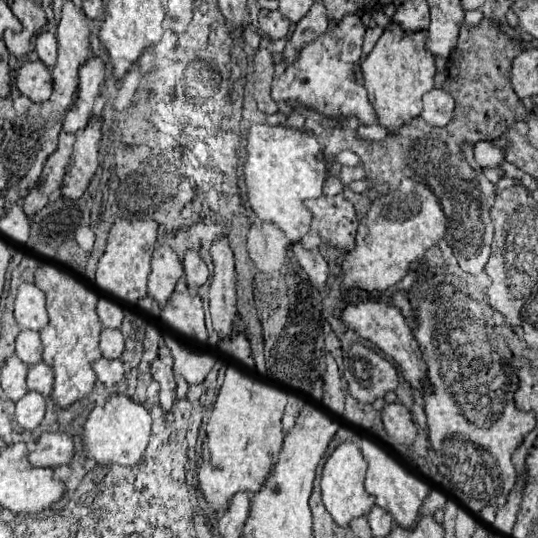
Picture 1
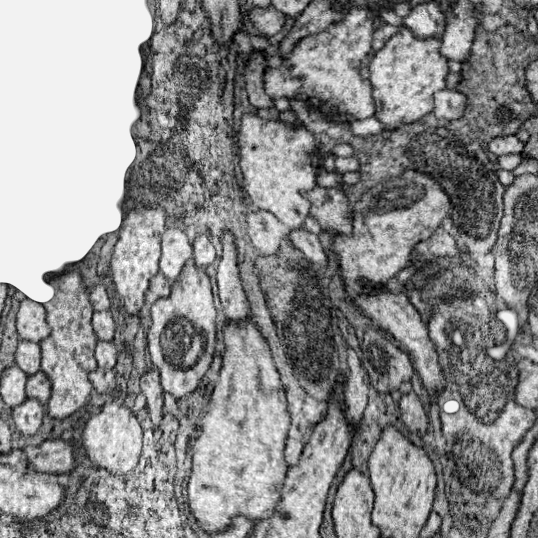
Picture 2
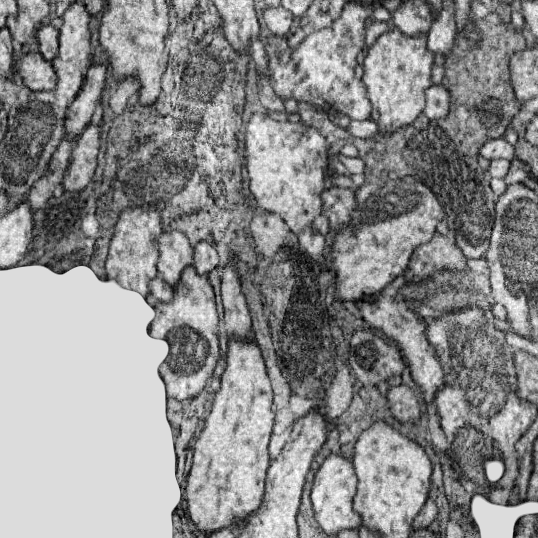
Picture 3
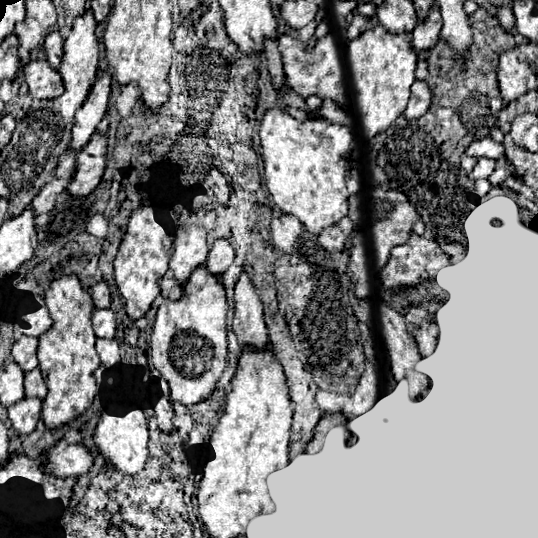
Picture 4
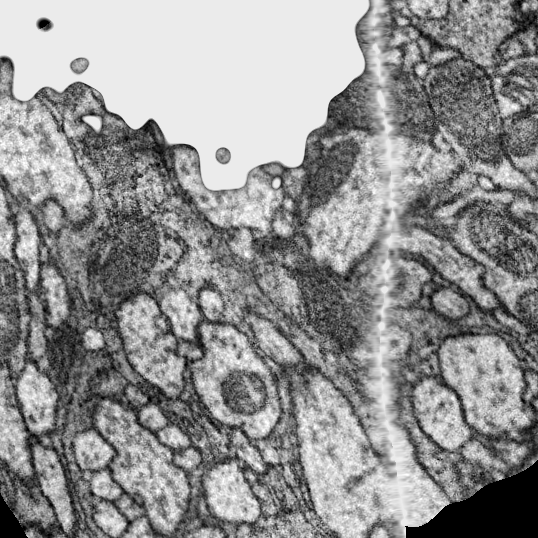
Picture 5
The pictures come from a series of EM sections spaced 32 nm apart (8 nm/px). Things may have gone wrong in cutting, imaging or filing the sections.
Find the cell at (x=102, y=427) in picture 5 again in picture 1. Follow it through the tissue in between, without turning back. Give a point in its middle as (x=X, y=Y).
(x=71, y=341)

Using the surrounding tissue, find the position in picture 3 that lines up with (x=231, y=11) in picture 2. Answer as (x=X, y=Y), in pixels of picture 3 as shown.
(x=245, y=9)

